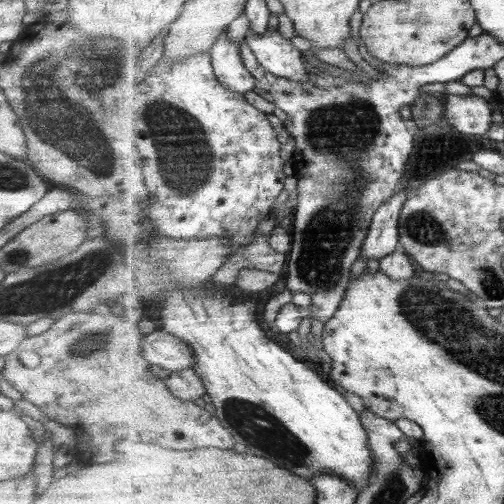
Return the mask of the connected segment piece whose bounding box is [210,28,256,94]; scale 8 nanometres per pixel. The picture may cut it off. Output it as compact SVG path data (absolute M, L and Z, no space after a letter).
M227 28L210 51L219 82L235 93L253 91L256 88L256 79L247 71L239 53L243 43L231 42L226 32Z

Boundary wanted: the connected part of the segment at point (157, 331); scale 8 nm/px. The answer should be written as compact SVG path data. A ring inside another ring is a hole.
M155 326L146 328L142 354L151 364L171 372L193 369L196 363L196 356L185 339Z

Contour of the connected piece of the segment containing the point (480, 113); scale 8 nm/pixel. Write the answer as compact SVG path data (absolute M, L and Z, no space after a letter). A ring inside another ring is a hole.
M443 95L448 123L458 132L487 136L493 126L493 111L489 100L468 95Z

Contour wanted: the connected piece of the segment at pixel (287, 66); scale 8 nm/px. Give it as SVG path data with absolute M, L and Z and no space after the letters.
M278 31L265 35L248 35L244 39L262 66L274 76L287 78L297 83L309 81L309 74L307 74L307 72L310 66L303 62L303 56L301 55L303 50L296 48L293 43L291 43L291 40L283 38Z

